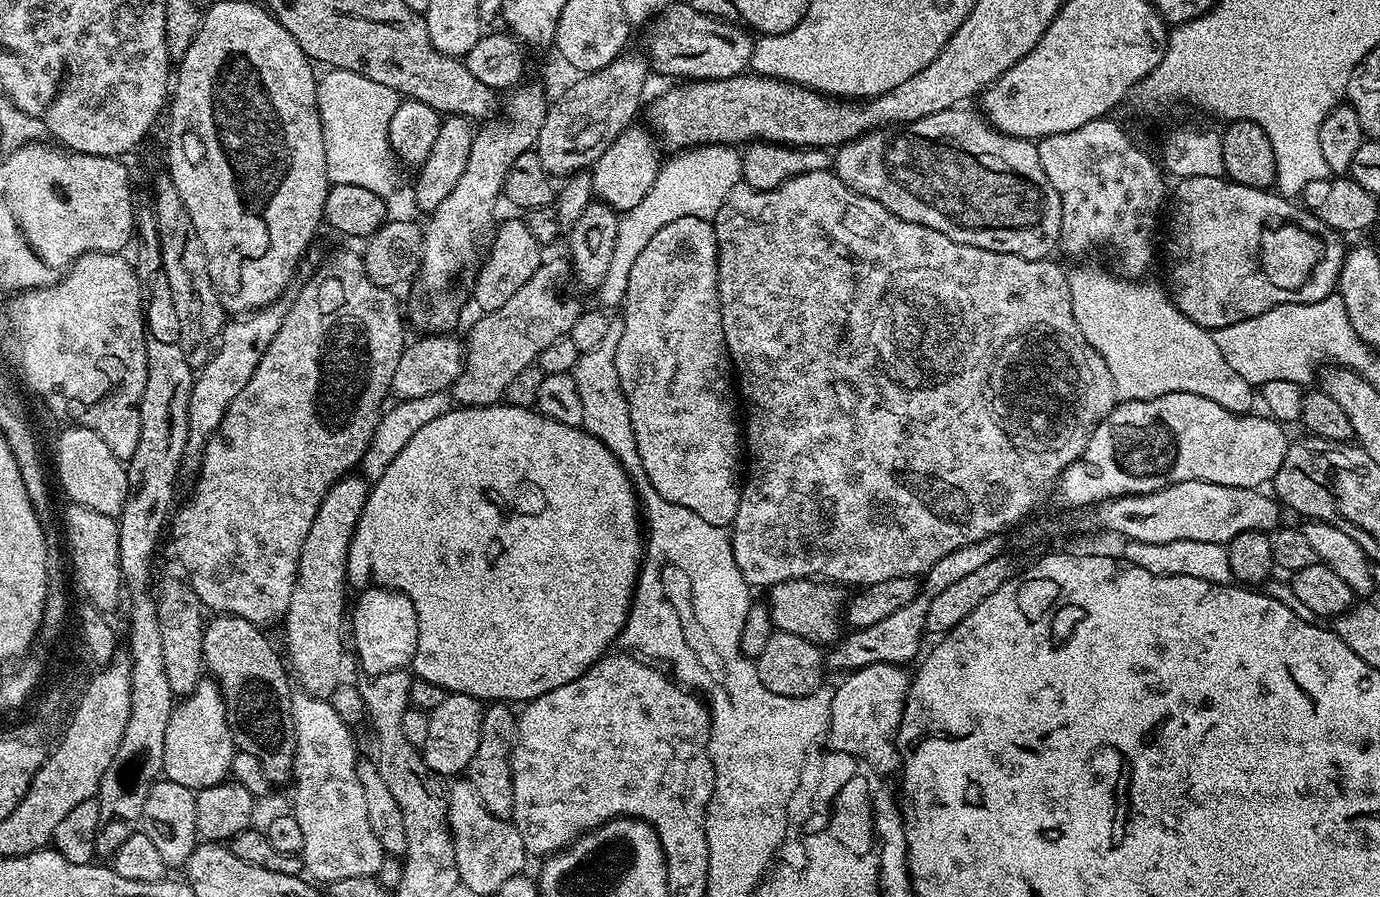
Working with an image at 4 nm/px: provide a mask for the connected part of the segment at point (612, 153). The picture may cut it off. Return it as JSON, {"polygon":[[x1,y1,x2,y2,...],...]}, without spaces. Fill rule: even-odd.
{"polygon":[[629,126,610,142,609,148,598,158,590,171,592,174,592,194,597,201,609,204,617,214,630,211,642,202,650,191,650,186,658,177,662,157,656,153,657,141,647,127]]}

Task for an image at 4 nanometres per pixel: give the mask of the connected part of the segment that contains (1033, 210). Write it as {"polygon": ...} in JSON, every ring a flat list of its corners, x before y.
{"polygon":[[957,106,955,108,947,108,942,110,938,114,930,114,926,118,918,118,914,122,909,124,898,124,895,126,889,126,886,128,877,128,874,132,868,132,865,136,860,136,856,140,850,141,849,144,842,144,834,152,834,171,836,177,846,185,850,190,854,190,858,194,862,194,866,198,870,198,874,202,878,202,885,208,890,214,894,214,898,218,902,218,906,222,914,222,918,226,926,226,930,230,938,230,942,234,946,234,946,238,950,238,954,242,962,242,963,244,969,244,970,246,978,246,982,250,994,250,995,252,1005,252,1006,254,1014,254,1015,256,1021,256,1027,260,1046,260,1053,255,1052,251,1057,251,1060,242,1060,231,1062,230,1062,202,1058,198,1058,190,1054,190,1054,186,1050,182,1050,178,1046,178,1046,170,1042,170,1042,158,1038,158,1038,150,1036,144,1031,140,1023,140,1022,138,1014,138,1013,136,1007,136,1004,132,999,132,997,128,992,127,987,120,983,119,979,111,973,110,973,112,967,112,967,107]]}

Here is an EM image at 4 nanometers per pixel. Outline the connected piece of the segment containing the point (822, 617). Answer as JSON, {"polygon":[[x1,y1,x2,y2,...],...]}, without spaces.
{"polygon":[[811,577,806,579,788,579,786,582,773,584,769,589,768,605,771,614,773,627,780,632,797,634,799,637,806,638,808,641,828,646,839,639,838,616,843,613,846,596,843,596,843,589,832,582,817,580]]}

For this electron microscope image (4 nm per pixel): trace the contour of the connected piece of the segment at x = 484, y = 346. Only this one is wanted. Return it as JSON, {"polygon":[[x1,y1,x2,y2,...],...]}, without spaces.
{"polygon":[[563,255,545,259,534,270,530,282,518,286,514,295,493,312,483,313,480,321,468,332,464,350,464,369,452,384,450,395,457,405,466,408,485,408,504,400,506,386,522,370,539,361,542,350,550,342,558,342,569,335,581,309,564,297,570,284,570,264]]}

